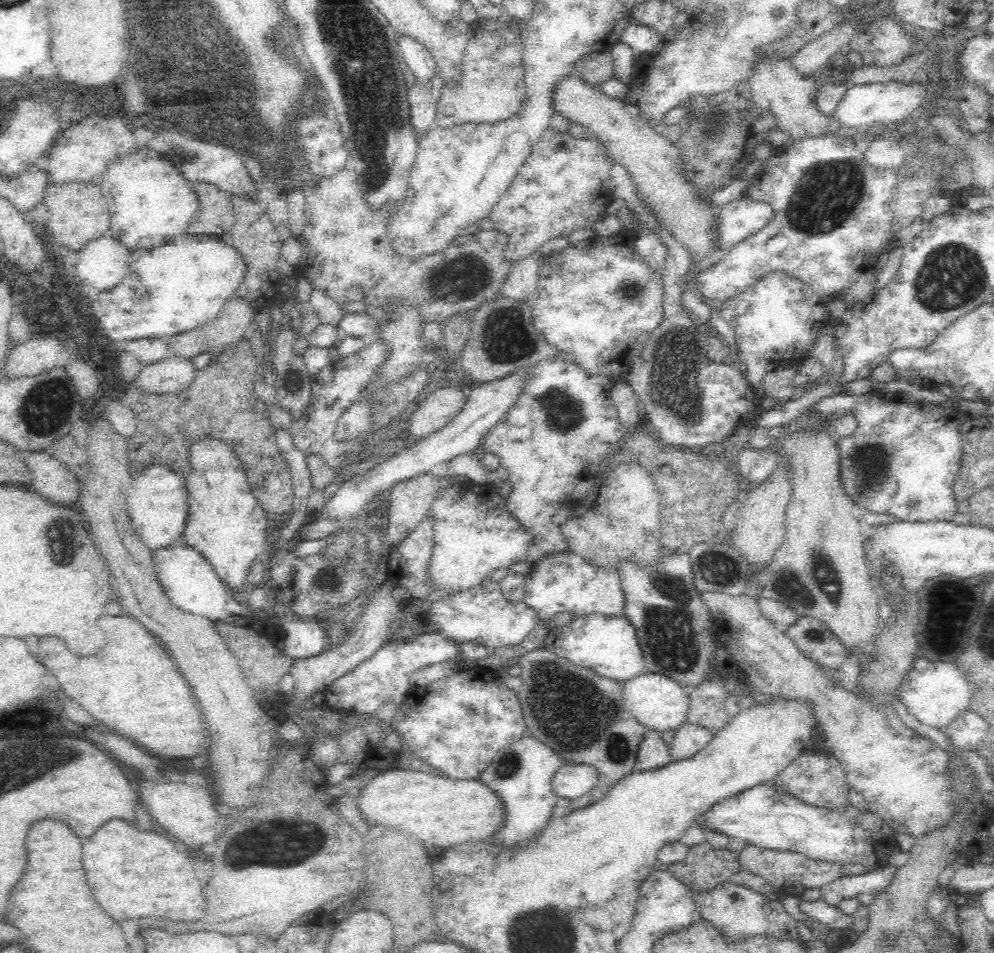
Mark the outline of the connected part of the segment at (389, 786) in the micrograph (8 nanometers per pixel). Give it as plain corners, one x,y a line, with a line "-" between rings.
397,767
386,770
384,773
376,775
370,784
366,784
364,792
358,794
357,800
362,806
366,820
378,820
378,822
386,822
390,826
400,826
400,828
420,836
424,840
426,848
434,852
432,856
436,856
438,850
448,848
452,844
460,844
466,840
486,840
492,834
496,834
498,830
502,830
506,824
506,803
484,782
454,780
454,778
446,778
446,776
438,776
438,774
428,774
422,769
418,769
418,772

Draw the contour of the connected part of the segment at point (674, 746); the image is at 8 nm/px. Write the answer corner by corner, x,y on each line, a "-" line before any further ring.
684,722
671,741
670,752
674,761
690,758
702,750
710,740
713,733
704,726

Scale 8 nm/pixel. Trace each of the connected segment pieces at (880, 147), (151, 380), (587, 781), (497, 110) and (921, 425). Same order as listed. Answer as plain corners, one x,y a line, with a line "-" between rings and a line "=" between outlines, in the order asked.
872,140
868,142
866,152
863,152
865,162
875,169
899,169
904,159
904,145
902,142
890,140
=
173,356
145,363
137,376
137,386
148,393
161,394
185,390
196,374
192,357
=
564,762
550,778
550,790
554,795
574,800
588,792
598,782
596,769
588,764
=
502,17
494,21
496,26
486,30
485,25
472,24
468,30
467,44
462,50
460,61
456,64
456,76
444,79
440,96
436,100
434,120
428,126
428,132
434,127
452,128
466,123
490,124
512,118
520,110
524,100
525,72
523,67
523,29
516,19
=
883,390
857,397
838,393
819,400
817,409
825,417
849,411
856,414
856,432
839,440
844,489
856,503
876,514
894,514
900,521
952,521
952,514
957,511
954,484
965,452
962,432
966,425
963,417
939,404
917,401
905,393
885,393

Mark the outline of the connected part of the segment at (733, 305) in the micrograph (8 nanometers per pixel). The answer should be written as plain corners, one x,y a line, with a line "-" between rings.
782,270
764,274
760,280
752,282
746,290
731,297
723,304
720,316
734,329
738,349
742,353
740,367
746,377
749,390
758,399
765,396
762,382
765,374
784,361
793,364
800,360
801,358
795,357
795,351
800,345
808,345
814,330
823,326
828,319
827,310
820,297
813,290
808,290
808,286
800,278
796,278
793,274
786,274

